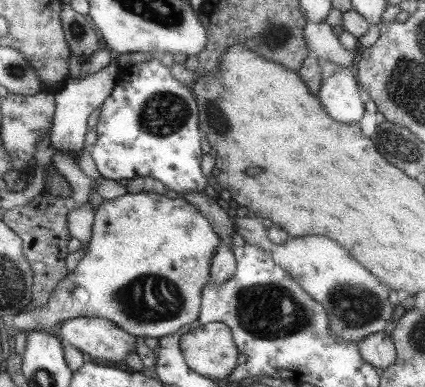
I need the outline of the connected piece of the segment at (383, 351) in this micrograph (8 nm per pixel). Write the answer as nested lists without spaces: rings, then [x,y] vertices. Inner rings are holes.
[[[385,331],[370,334],[356,343],[361,348],[365,361],[377,367],[378,370],[388,369],[392,363],[396,362],[395,344],[392,337]]]

